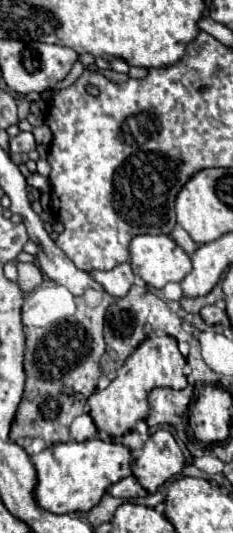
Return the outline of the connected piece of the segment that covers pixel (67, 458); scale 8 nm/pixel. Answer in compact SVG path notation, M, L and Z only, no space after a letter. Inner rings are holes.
M99 438L87 442L53 444L51 448L33 454L31 462L37 470L37 502L41 508L53 514L89 512L101 502L103 494L113 484L133 474L133 458L129 448L115 442L103 442Z

